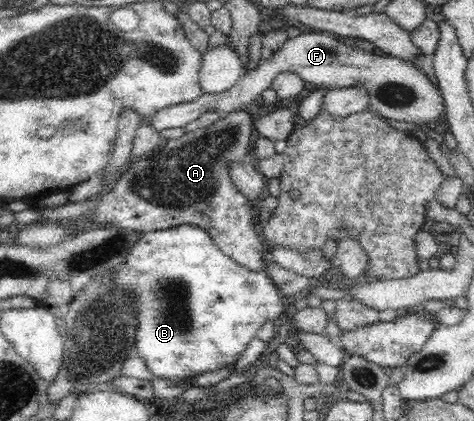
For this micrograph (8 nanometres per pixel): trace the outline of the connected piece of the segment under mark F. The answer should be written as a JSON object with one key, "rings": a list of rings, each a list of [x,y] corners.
{"rings":[[[325,32],[301,34],[289,39],[284,47],[268,60],[260,60],[254,70],[243,74],[240,80],[226,92],[220,94],[202,94],[198,99],[168,106],[158,110],[149,119],[150,126],[158,132],[166,129],[184,128],[186,124],[198,120],[204,112],[217,110],[221,114],[234,112],[238,108],[250,108],[262,92],[271,87],[273,78],[280,72],[294,72],[303,82],[310,82],[319,87],[327,86],[330,89],[350,88],[360,85],[368,91],[368,106],[378,111],[383,117],[398,122],[414,122],[426,127],[428,122],[441,122],[444,115],[445,100],[438,88],[428,79],[422,69],[410,61],[386,54],[385,56],[372,55],[360,50],[354,50],[336,36]]]}

